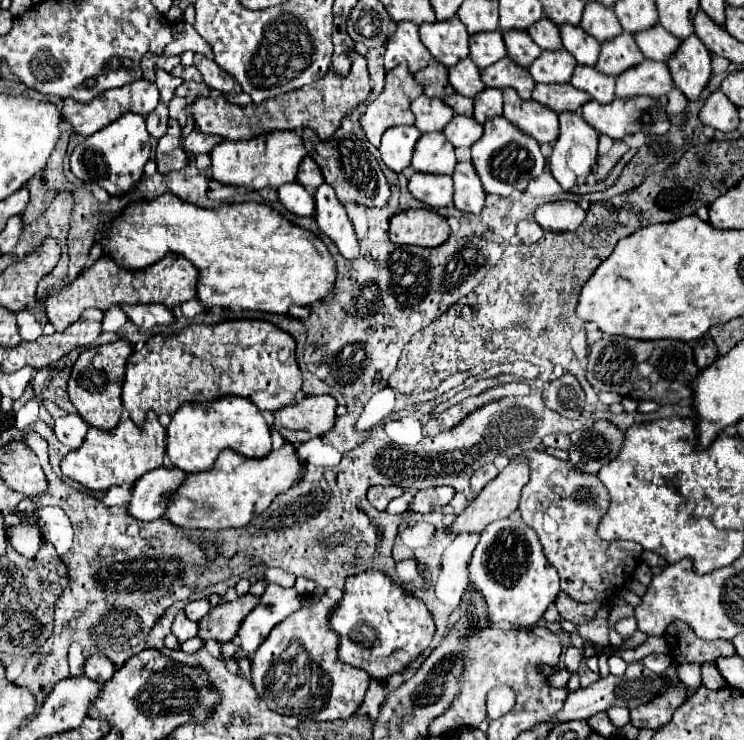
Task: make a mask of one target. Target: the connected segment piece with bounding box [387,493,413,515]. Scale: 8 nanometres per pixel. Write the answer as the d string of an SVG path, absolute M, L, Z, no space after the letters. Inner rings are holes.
M403 493L401 497L393 499L393 501L391 501L391 505L387 507L387 513L391 513L391 515L405 513L405 511L407 511L407 503L409 503L409 499L413 499L413 495L411 495L411 493Z

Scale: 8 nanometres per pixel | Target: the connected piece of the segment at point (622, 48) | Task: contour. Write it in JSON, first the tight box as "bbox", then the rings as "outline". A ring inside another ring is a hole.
{"bbox":[595,33,645,77],"outline":[[[621,33],[617,39],[605,41],[605,45],[601,45],[601,55],[595,69],[605,75],[619,77],[623,71],[643,63],[643,59],[645,57],[641,57],[633,35]]]}

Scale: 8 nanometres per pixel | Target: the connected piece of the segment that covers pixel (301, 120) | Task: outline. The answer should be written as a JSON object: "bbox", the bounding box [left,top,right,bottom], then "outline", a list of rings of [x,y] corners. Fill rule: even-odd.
{"bbox":[193,53,371,141],"outline":[[[351,53],[351,71],[347,77],[337,77],[333,71],[329,71],[317,85],[307,85],[305,89],[299,89],[297,93],[285,93],[285,97],[277,97],[273,101],[265,101],[265,105],[247,105],[239,107],[229,103],[225,97],[199,97],[193,107],[193,119],[195,127],[201,133],[219,135],[229,141],[247,141],[271,131],[297,131],[297,129],[311,129],[319,135],[321,141],[329,141],[333,133],[341,127],[341,119],[349,115],[349,111],[357,105],[361,105],[371,93],[369,87],[369,73],[367,73],[367,61],[359,53]]]}

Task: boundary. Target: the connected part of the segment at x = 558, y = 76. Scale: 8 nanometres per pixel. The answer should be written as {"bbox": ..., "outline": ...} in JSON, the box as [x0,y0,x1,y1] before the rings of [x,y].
{"bbox":[529,49,577,83],"outline":[[[559,49],[557,53],[541,53],[537,61],[529,67],[529,73],[535,83],[569,83],[577,61]]]}

